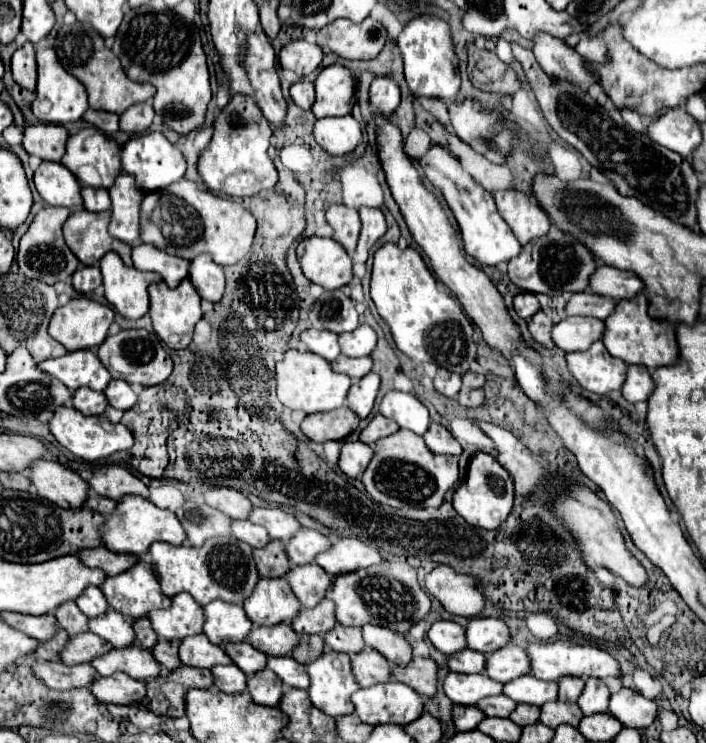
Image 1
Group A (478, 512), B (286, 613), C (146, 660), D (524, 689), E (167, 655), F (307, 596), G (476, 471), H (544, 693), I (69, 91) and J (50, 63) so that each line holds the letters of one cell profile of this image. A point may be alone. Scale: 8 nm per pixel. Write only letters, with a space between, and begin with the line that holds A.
A G
B
C
D H
E
F
I J

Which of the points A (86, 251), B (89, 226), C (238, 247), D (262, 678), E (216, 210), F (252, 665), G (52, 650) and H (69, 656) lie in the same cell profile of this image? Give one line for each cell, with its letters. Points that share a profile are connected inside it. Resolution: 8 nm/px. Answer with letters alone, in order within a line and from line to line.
A B
C E
D
F
G
H

